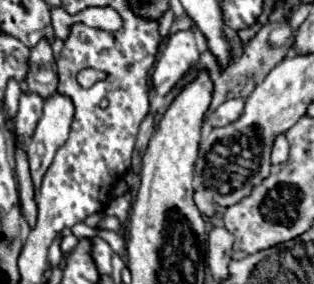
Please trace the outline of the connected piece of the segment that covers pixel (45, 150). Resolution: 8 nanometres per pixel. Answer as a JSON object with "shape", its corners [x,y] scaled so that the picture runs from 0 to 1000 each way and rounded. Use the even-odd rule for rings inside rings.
{"shape":[[[169,331],[143,352],[137,415],[124,423],[111,472],[92,486],[80,514],[111,683],[131,662],[131,634],[150,592],[162,585],[182,521],[194,521],[220,486],[226,423],[232,423],[232,366],[213,338]]]}

